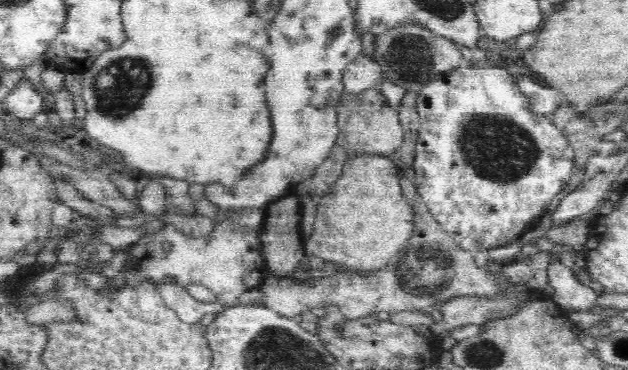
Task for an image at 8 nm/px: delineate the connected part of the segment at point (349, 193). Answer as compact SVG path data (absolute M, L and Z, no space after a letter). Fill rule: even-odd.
M374 154L372 156L356 156L345 163L338 180L332 187L330 204L324 206L324 212L328 212L326 226L318 224L313 226L313 233L303 239L303 247L306 257L318 256L324 260L332 261L342 269L353 273L369 273L384 268L389 260L400 252L413 235L414 213L412 207L401 190L399 178L400 165L390 159L388 155Z

